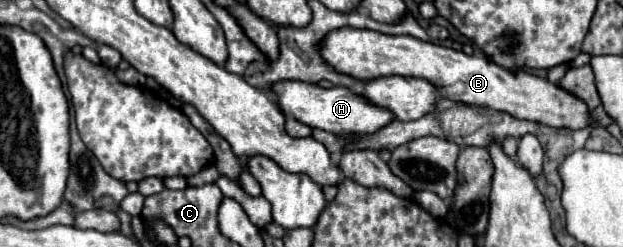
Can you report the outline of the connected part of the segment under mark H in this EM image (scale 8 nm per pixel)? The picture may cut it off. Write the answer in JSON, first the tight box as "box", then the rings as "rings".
{"box":[273,81,395,135],"rings":[[[281,81],[273,87],[273,95],[277,97],[277,103],[285,115],[293,115],[297,121],[313,127],[331,131],[335,135],[373,135],[375,131],[387,127],[395,119],[393,111],[373,105],[363,95],[355,93],[353,89],[345,87],[331,87],[323,89],[317,85],[307,85],[299,81]]]}

